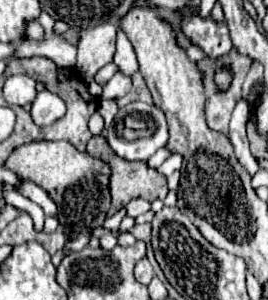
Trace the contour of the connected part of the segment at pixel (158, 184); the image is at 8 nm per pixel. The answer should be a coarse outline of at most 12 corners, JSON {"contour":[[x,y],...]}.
{"contour":[[92,137],[86,153],[110,165],[112,209],[164,199],[166,177]]}

